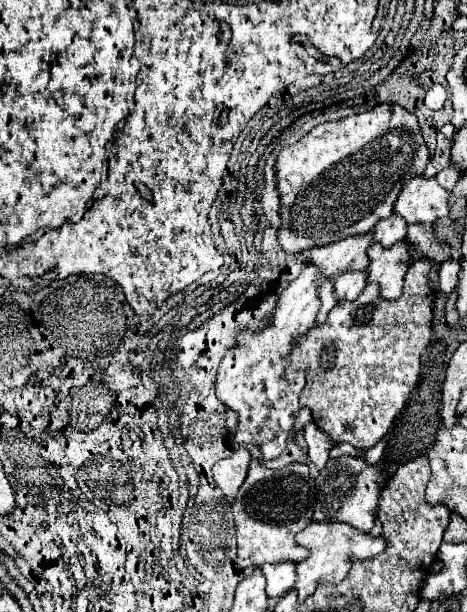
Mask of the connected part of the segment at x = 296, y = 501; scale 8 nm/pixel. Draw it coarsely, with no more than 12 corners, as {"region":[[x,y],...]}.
{"region":[[259,460],[231,504],[237,564],[303,562],[309,466]]}

